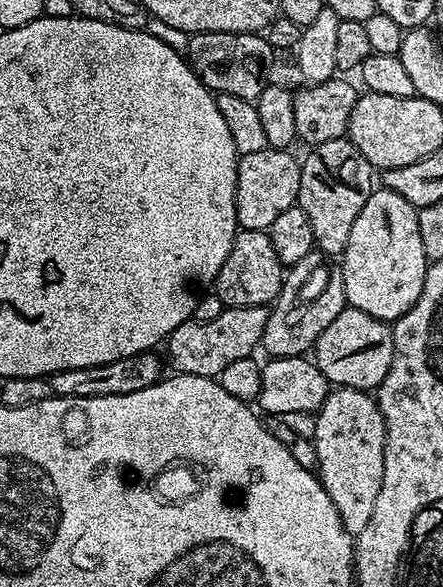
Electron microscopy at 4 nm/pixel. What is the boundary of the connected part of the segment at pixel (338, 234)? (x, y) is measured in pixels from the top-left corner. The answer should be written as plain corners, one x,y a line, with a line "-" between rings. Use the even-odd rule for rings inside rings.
347,137
326,140
312,146
300,162
297,203
306,212
314,231
315,249
324,254
343,255
350,240
350,228
374,189
374,167
-
373,174
373,178
372,178

